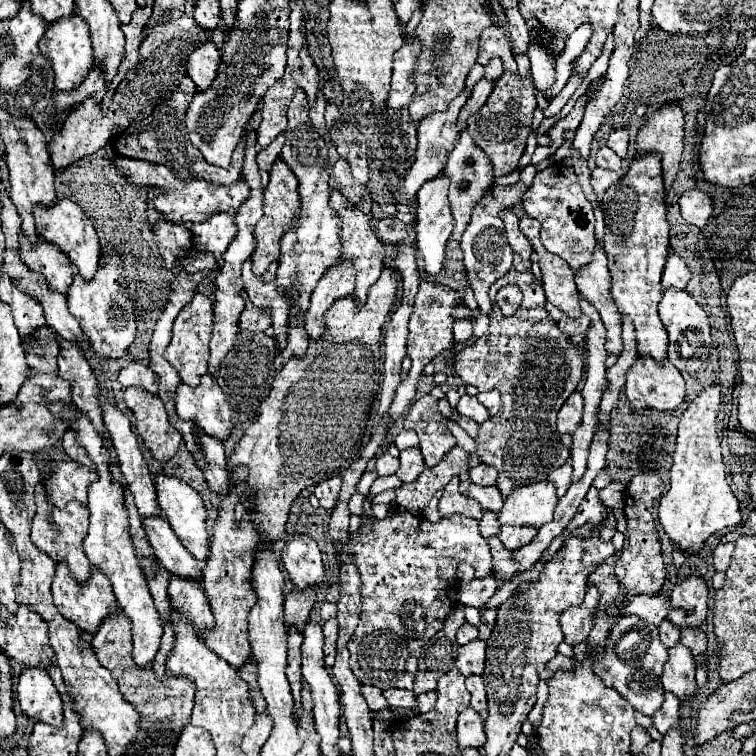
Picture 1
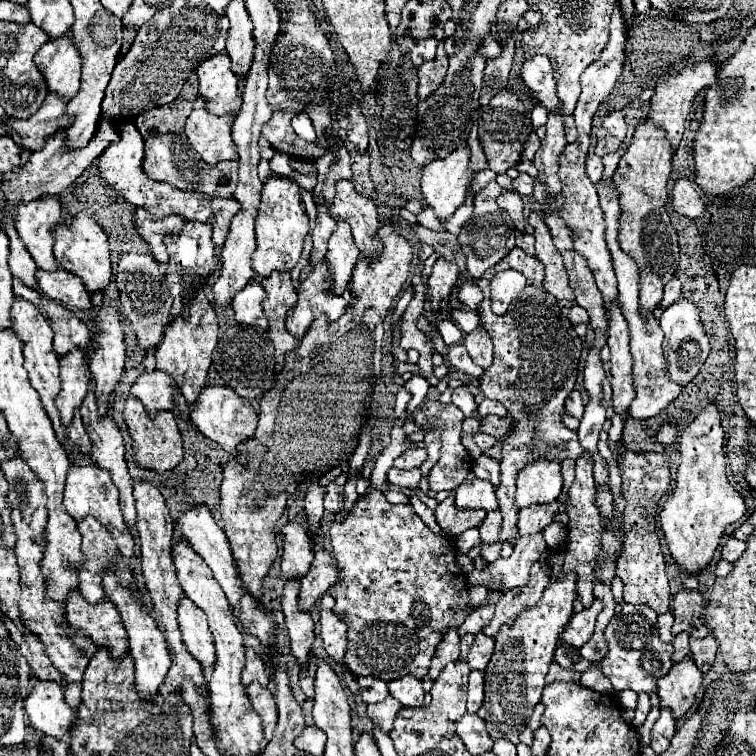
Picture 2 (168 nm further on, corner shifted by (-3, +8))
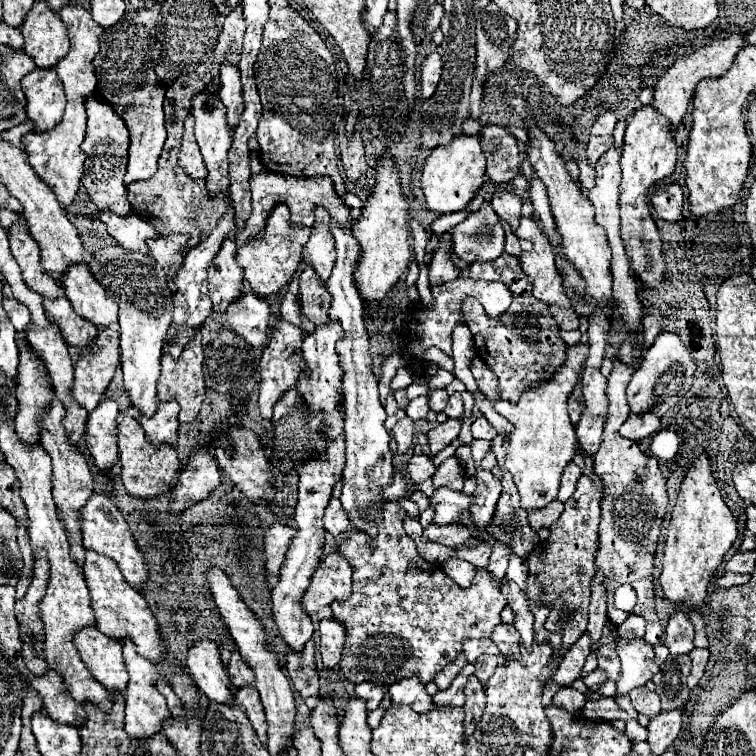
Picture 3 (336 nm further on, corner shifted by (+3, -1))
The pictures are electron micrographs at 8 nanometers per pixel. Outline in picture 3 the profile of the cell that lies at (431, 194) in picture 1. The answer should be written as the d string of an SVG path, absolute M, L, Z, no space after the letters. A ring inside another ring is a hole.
M480 134L474 136L456 136L448 146L434 148L426 158L422 172L422 190L426 194L426 206L440 214L450 214L454 210L462 210L476 196L476 192L484 184L486 158L480 148Z

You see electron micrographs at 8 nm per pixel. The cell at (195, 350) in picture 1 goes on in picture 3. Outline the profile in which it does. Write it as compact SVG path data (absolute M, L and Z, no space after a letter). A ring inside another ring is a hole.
M200 332L194 334L194 338L184 348L184 352L182 352L178 362L174 362L172 356L166 356L166 354L162 356L162 374L158 378L158 398L164 400L164 402L166 400L176 400L180 404L180 414L178 414L180 424L192 422L200 412L200 404L204 400L202 360L204 360L204 352L202 352L202 346L200 346Z

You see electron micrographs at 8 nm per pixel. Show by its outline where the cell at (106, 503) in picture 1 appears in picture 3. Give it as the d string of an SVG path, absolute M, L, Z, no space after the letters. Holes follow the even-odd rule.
M124 640L122 642L124 646L124 660L126 660L126 670L130 674L130 682L128 682L128 688L124 692L124 700L126 700L126 724L124 724L124 730L130 738L150 738L154 736L156 732L160 732L164 726L166 720L170 720L170 712L168 712L168 706L166 706L166 700L160 692L156 692L154 688L154 680L160 676L156 666L142 658L138 652L136 652L136 646L132 644L132 640Z

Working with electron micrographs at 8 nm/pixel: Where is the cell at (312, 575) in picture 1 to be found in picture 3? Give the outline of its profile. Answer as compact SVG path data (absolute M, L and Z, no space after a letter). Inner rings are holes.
M274 522L266 534L264 534L264 554L266 554L266 572L268 576L276 582L278 574L280 574L280 566L286 558L288 546L292 542L292 536L296 534L294 528L290 526L282 526L278 522Z

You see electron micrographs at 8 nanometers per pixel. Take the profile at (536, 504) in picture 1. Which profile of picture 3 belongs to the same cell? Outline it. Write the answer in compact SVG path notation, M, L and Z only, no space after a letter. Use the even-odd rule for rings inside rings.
M574 344L568 348L568 356L564 364L560 366L560 372L548 380L548 384L540 384L532 390L528 390L518 404L510 404L504 400L494 402L494 408L498 414L502 414L508 422L514 424L514 432L508 436L508 456L504 462L504 468L512 474L514 484L522 498L522 508L534 510L544 508L558 496L560 488L560 476L566 468L566 464L572 460L572 456L578 452L578 438L574 432L574 426L568 418L568 396L574 390L578 376L584 368L584 360L588 356L586 344Z

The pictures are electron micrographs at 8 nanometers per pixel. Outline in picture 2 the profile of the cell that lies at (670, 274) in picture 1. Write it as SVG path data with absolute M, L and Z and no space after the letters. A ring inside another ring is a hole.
M672 279L668 285L666 285L666 291L664 291L664 299L662 299L662 305L660 309L666 309L670 303L678 301L682 297L682 283L678 279Z

